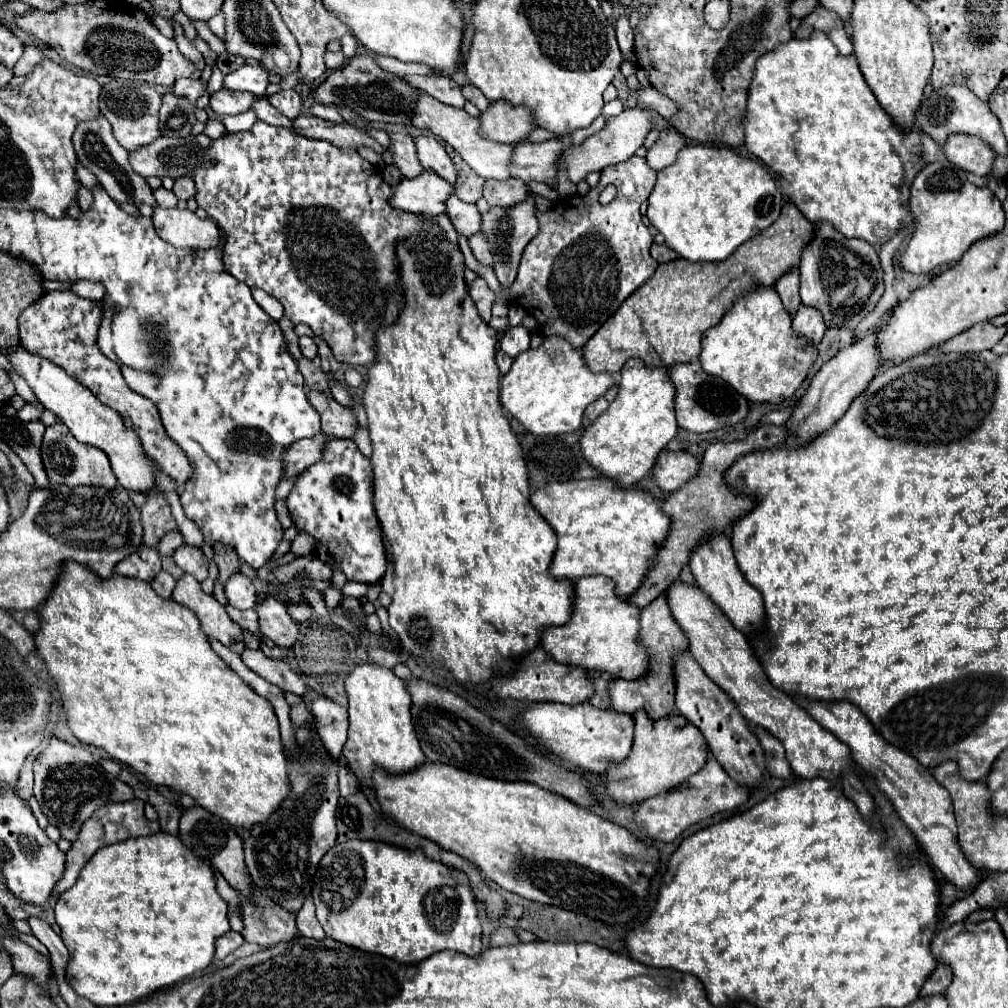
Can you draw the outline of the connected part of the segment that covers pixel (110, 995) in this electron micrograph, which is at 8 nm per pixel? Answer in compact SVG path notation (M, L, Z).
M160 833L104 847L84 865L74 887L60 895L54 907L60 937L70 951L68 985L96 1007L122 1007L192 977L196 971L206 971L214 961L216 939L230 931L226 911L228 905L216 893L210 865L200 863L178 837Z

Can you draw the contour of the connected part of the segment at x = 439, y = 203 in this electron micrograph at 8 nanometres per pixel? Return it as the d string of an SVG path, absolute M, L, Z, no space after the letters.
M426 169L418 177L406 179L394 187L388 203L392 207L408 211L408 213L424 213L424 215L440 215L446 211L444 201L454 191L454 187L438 177L434 171Z

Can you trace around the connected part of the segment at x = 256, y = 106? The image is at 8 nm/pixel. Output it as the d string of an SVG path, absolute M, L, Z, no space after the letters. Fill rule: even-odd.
M266 97L256 99L256 101L252 103L252 109L254 109L254 113L258 115L258 119L264 121L264 123L278 125L278 127L292 127L292 121L290 121L288 117L280 115L280 113L270 105L270 101L268 101Z

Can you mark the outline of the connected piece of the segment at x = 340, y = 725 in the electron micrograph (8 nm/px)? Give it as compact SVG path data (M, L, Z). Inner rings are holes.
M320 695L318 699L314 699L310 711L314 717L314 725L316 725L316 733L320 737L320 743L324 745L330 759L338 761L342 747L346 743L346 731L348 731L346 709L336 705L328 697Z

